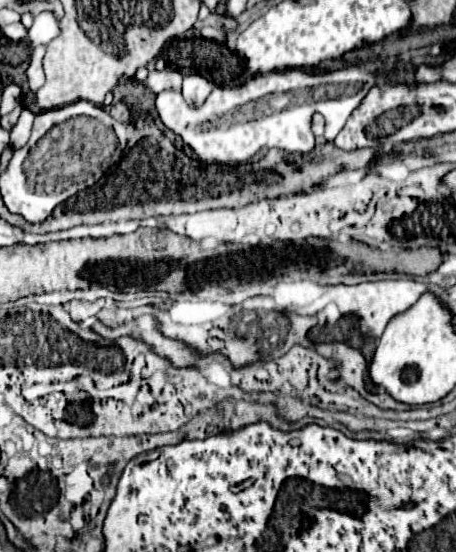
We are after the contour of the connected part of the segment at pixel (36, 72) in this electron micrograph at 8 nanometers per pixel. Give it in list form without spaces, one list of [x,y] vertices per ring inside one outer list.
[[[37,46],[31,50],[31,64],[27,68],[27,78],[29,78],[29,88],[31,90],[39,90],[45,82],[45,74],[43,74],[43,56],[45,56],[47,48],[45,46]]]

